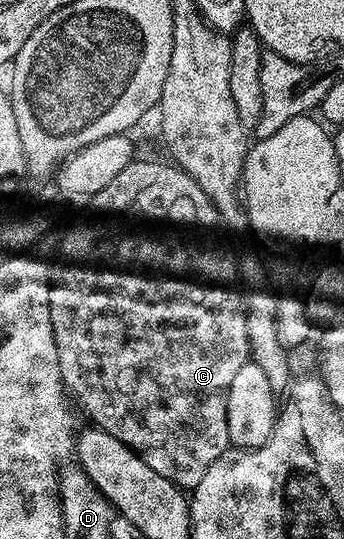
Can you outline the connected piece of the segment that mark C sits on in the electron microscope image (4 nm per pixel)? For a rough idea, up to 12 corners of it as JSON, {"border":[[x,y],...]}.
{"border":[[178,165],[63,239],[63,386],[194,489],[249,362],[237,255]]}

